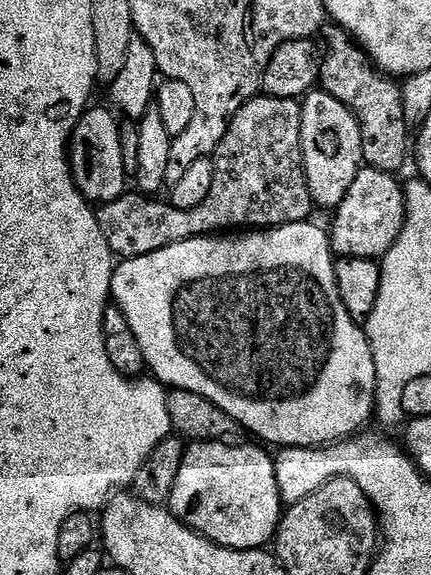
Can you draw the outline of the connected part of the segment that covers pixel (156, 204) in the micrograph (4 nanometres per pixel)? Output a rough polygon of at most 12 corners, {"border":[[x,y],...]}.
{"border":[[302,105],[240,106],[212,190],[180,210],[124,194],[97,209],[131,260],[227,230],[307,223]]}

